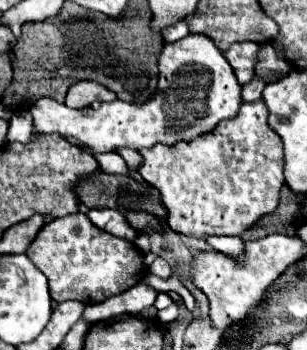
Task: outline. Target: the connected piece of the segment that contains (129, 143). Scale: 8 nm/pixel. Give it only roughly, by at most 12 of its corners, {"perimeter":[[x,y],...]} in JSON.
{"perimeter":[[193,34],[163,46],[147,102],[31,106],[95,154],[175,146],[233,118],[241,86]]}

